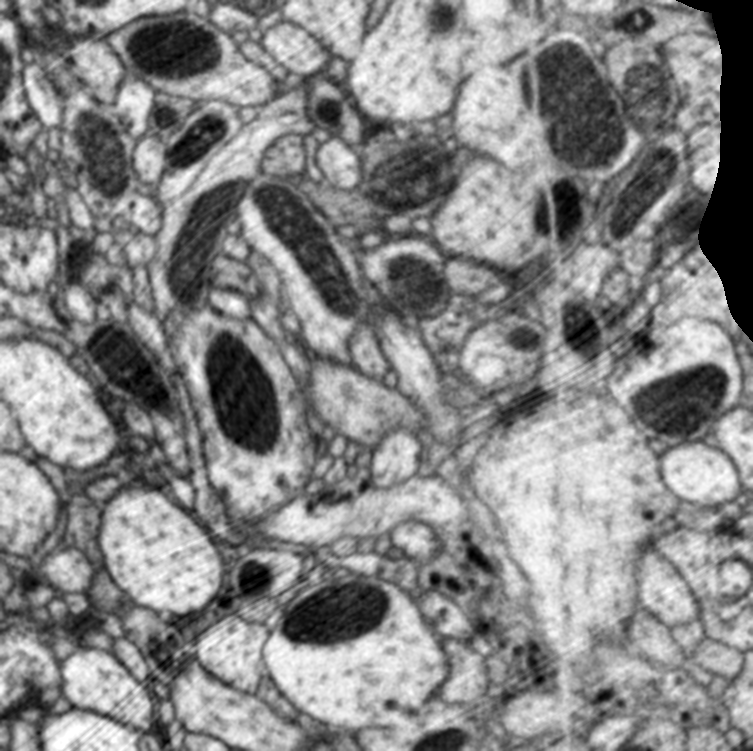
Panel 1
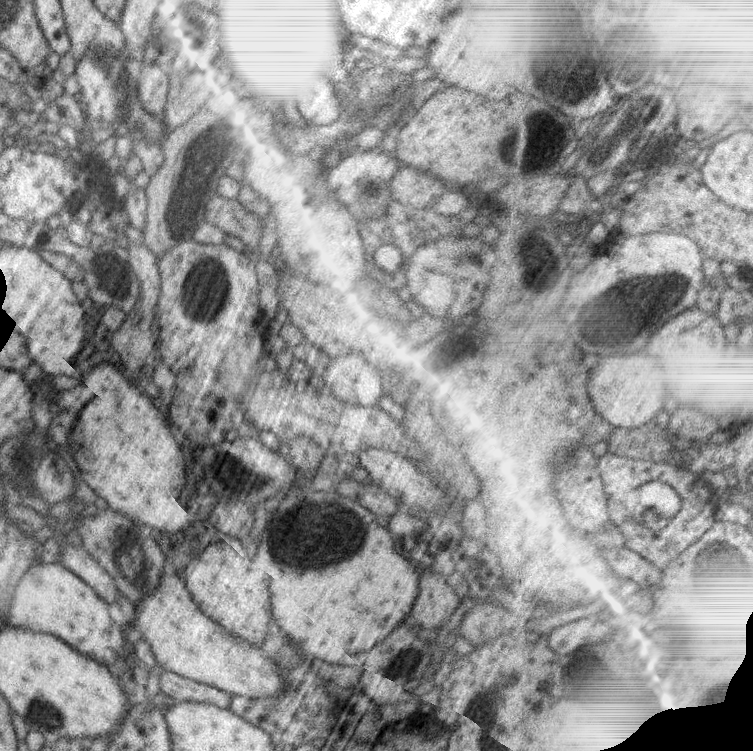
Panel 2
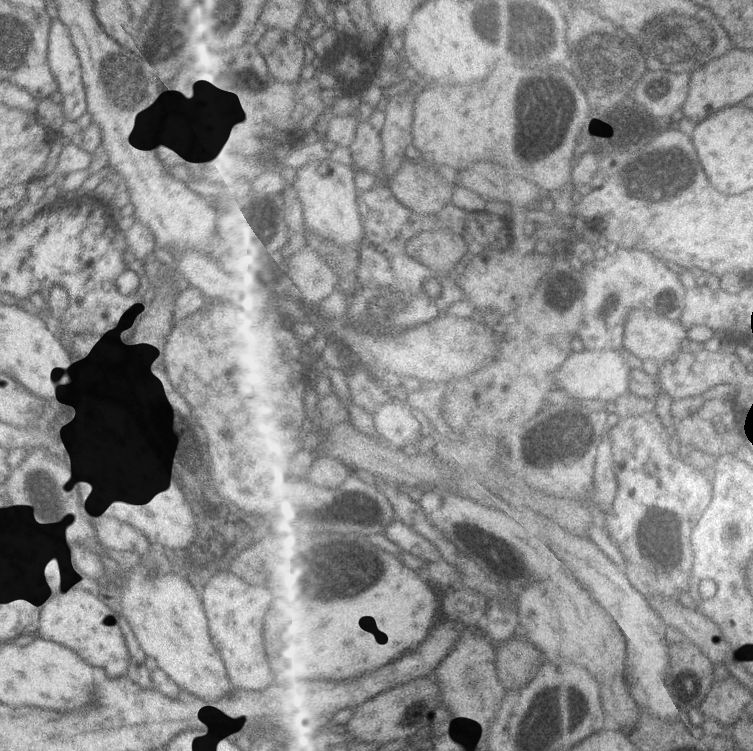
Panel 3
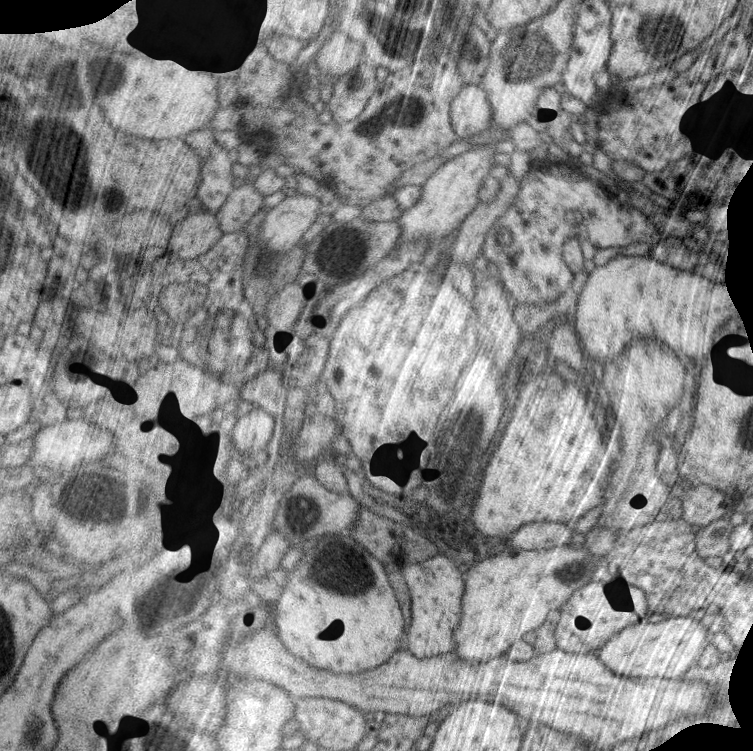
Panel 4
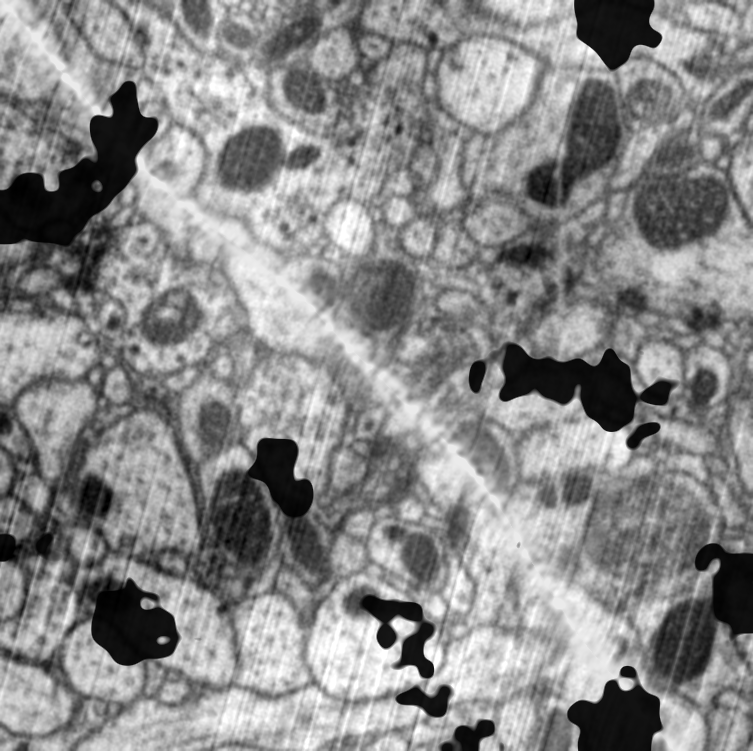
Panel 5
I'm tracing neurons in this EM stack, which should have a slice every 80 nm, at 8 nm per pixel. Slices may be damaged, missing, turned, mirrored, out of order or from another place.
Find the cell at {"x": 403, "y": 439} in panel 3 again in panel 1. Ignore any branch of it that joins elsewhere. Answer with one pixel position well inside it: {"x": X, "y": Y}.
{"x": 396, "y": 457}

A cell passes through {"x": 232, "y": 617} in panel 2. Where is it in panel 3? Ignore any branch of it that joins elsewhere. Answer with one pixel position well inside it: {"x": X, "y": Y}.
{"x": 234, "y": 613}

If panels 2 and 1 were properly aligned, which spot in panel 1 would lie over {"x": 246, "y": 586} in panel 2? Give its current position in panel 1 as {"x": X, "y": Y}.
{"x": 247, "y": 647}

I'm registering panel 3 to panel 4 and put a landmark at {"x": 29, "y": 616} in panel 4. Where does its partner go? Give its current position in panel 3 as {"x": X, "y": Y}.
{"x": 614, "y": 536}

